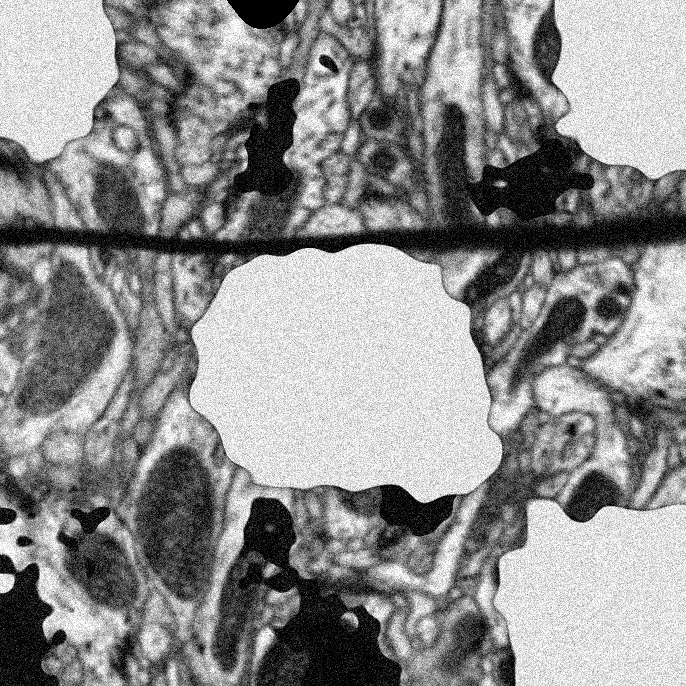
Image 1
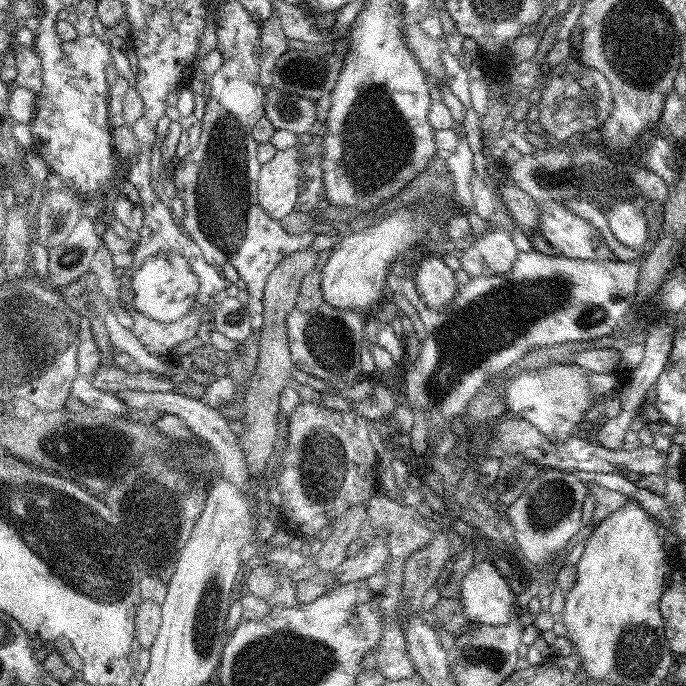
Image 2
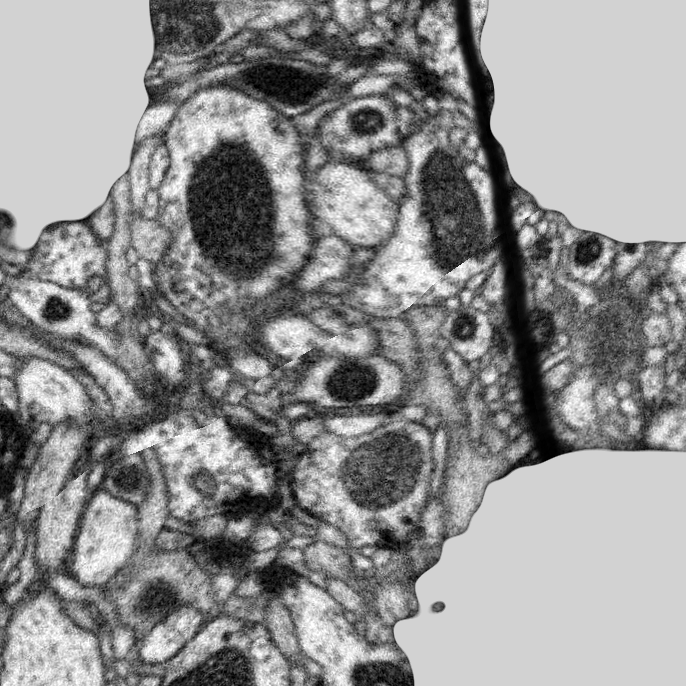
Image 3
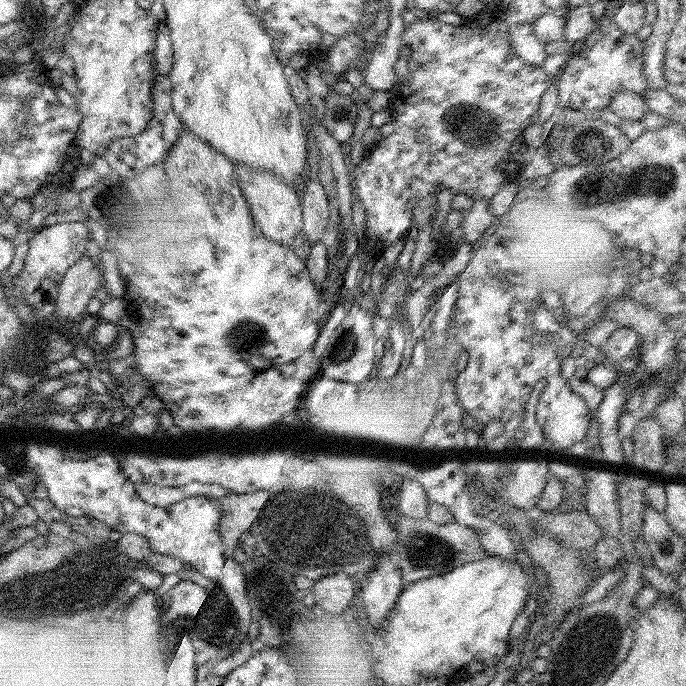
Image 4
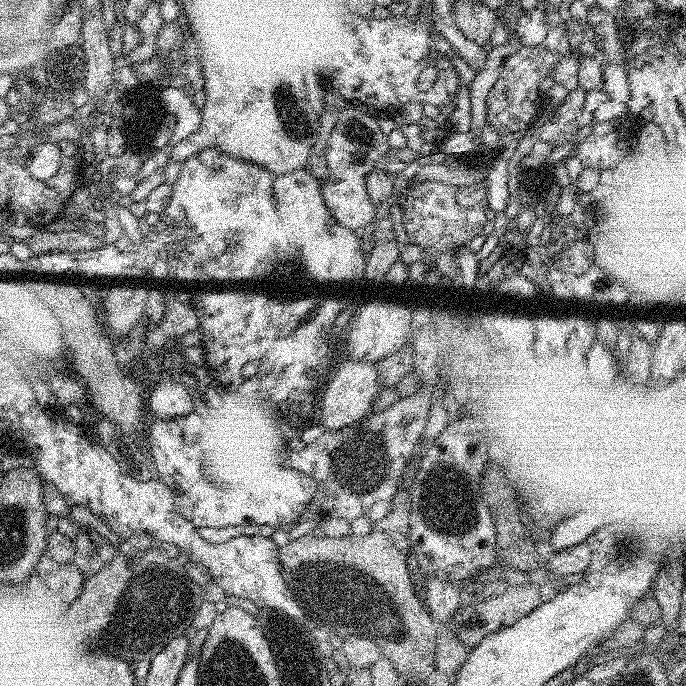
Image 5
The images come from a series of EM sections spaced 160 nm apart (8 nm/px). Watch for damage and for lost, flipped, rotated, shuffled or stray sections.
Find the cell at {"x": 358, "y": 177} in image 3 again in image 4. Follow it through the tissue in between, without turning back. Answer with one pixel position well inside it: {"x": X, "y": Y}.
{"x": 280, "y": 213}

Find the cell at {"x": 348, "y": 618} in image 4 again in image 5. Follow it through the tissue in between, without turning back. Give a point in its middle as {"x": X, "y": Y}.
{"x": 506, "y": 670}

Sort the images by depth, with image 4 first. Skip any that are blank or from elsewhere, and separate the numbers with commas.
4, 5, 3, 2, 1

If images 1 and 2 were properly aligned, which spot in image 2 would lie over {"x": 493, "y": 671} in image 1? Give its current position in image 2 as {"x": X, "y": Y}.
{"x": 468, "y": 658}

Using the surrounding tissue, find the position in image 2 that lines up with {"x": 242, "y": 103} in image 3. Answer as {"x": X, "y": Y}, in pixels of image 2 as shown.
{"x": 363, "y": 81}

